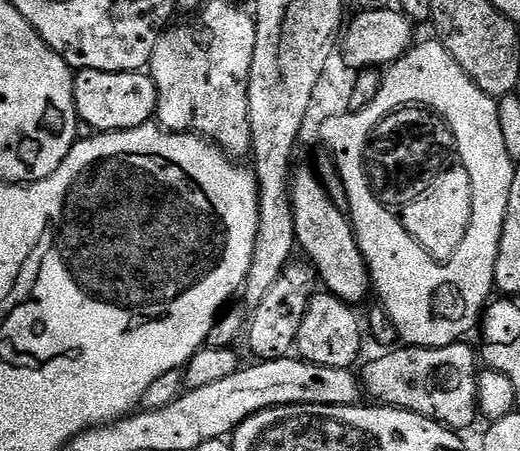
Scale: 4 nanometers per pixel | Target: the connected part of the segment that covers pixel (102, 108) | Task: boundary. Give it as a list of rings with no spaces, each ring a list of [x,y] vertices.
[[[79,70],[74,74],[74,103],[79,119],[94,132],[135,130],[155,117],[158,93],[154,79],[146,72],[96,72]]]

